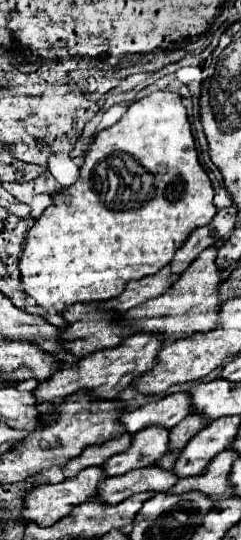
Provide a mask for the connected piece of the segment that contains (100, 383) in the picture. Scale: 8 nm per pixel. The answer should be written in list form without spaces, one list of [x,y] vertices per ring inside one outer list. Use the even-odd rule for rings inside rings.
[[[134,333],[126,341],[122,341],[118,347],[90,353],[84,359],[80,359],[76,365],[62,369],[60,373],[54,373],[48,381],[44,381],[36,387],[36,397],[38,397],[38,401],[58,401],[58,399],[64,399],[64,397],[76,393],[78,389],[92,389],[94,397],[116,399],[118,393],[128,383],[132,383],[140,375],[148,373],[158,363],[160,349],[162,349],[162,337],[158,337],[158,333]]]

